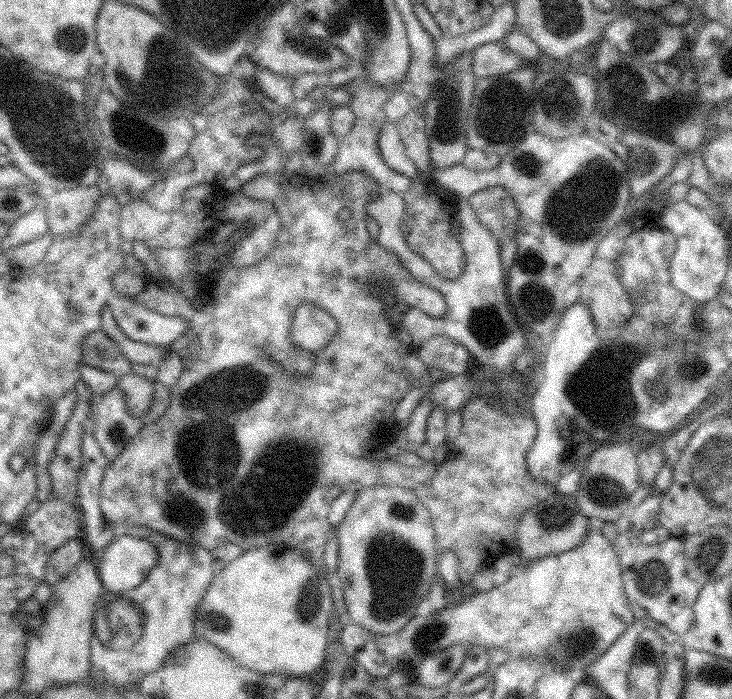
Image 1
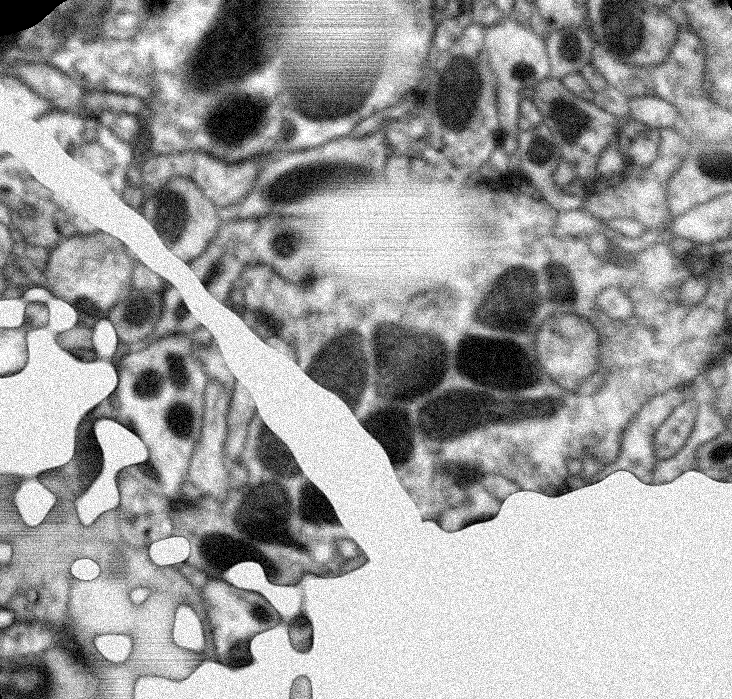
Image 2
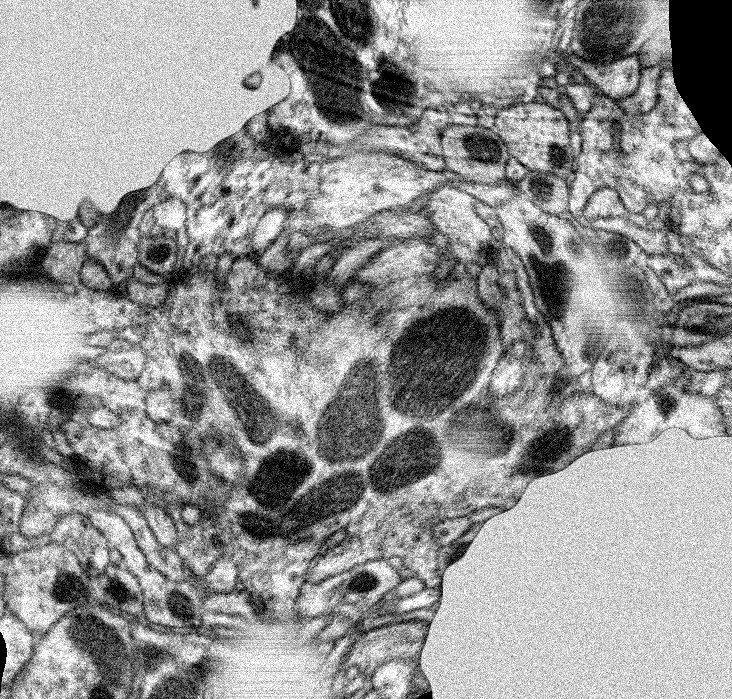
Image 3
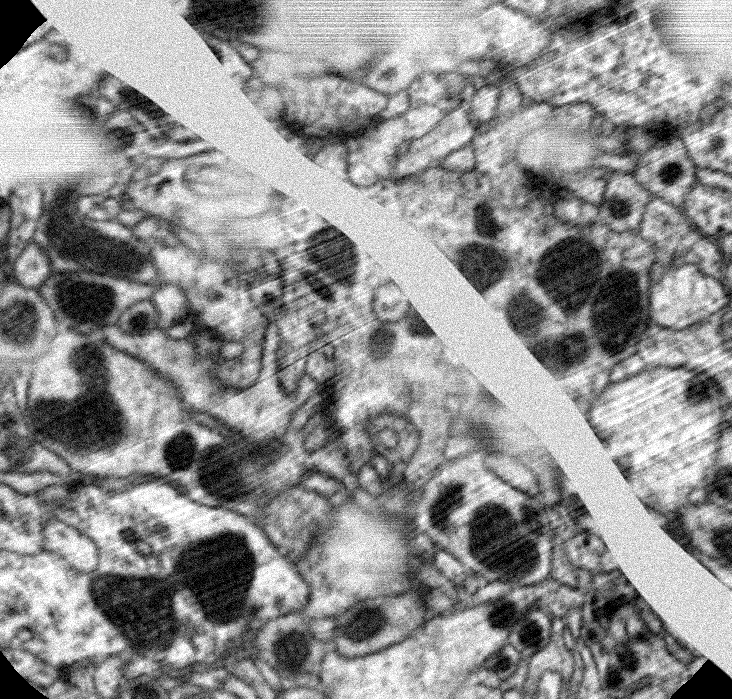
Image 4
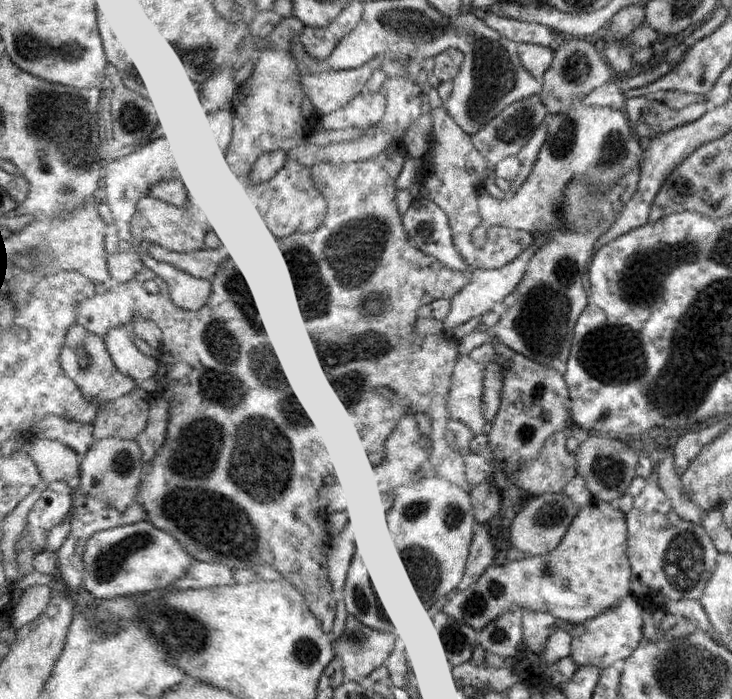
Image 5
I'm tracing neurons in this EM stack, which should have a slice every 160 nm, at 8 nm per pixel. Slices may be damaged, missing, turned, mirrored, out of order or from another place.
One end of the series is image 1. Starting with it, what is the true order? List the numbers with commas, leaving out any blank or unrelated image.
1, 4, 5, 2, 3

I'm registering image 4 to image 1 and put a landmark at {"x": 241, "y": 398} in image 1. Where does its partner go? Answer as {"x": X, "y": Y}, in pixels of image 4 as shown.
{"x": 514, "y": 263}

